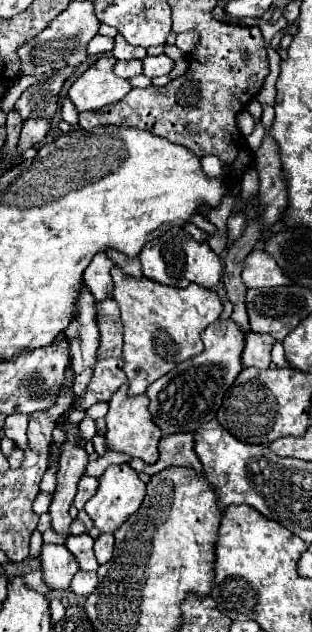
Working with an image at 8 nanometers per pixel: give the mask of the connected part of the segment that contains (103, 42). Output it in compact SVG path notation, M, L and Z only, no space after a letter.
M95 36L89 46L87 46L87 52L89 54L105 54L105 52L111 52L113 50L113 38L107 38L107 36Z

